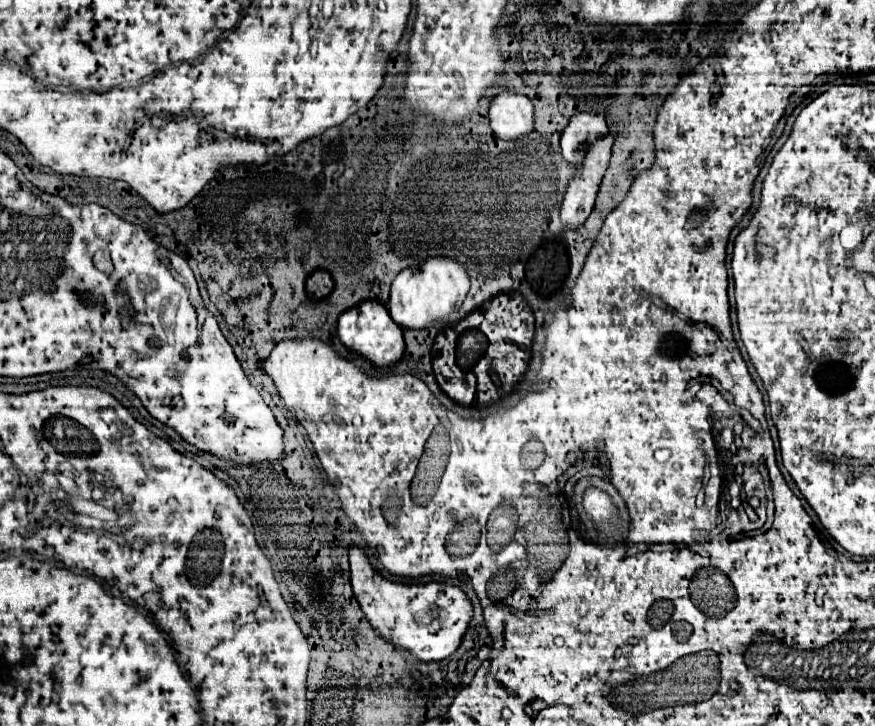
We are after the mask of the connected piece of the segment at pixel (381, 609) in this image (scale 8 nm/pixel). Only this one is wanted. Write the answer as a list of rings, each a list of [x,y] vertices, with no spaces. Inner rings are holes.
[[[356,549],[350,551],[350,581],[354,597],[374,631],[384,641],[402,647],[424,663],[442,661],[452,655],[472,619],[472,603],[462,589],[437,581],[428,585],[394,585],[374,571],[368,557]],[[442,609],[446,609],[446,619],[440,619]]]

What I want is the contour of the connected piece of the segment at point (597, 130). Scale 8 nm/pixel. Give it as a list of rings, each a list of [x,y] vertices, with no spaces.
[[[578,113],[570,119],[566,131],[562,133],[562,157],[566,163],[578,167],[586,157],[586,147],[598,141],[602,135],[608,133],[608,125],[604,115],[592,113]]]

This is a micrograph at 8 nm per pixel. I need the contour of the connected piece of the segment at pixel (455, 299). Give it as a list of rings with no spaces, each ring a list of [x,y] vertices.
[[[448,257],[428,259],[422,269],[404,269],[396,275],[390,289],[388,311],[390,317],[402,329],[420,331],[436,321],[450,317],[452,313],[458,313],[468,289],[470,289],[470,279],[462,265],[458,265],[454,259]]]

